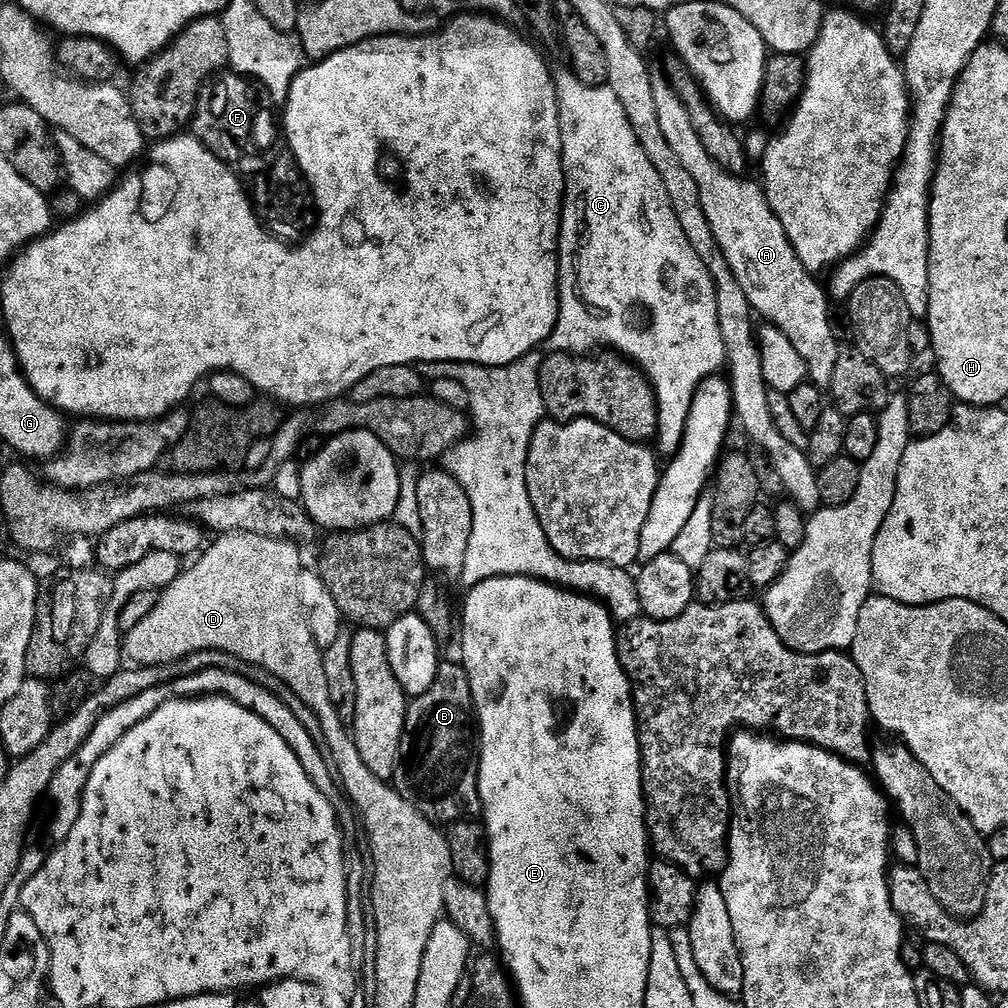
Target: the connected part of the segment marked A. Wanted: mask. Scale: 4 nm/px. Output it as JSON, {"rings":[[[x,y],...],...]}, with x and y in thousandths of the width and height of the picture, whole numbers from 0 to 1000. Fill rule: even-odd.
{"rings":[[[648,78],[649,99],[653,101],[653,115],[659,122],[659,134],[671,148],[672,155],[694,186],[696,204],[700,208],[706,230],[714,241],[714,248],[722,257],[726,270],[734,277],[746,301],[747,311],[759,313],[775,329],[780,330],[802,363],[807,378],[824,378],[835,342],[829,338],[825,313],[821,311],[822,291],[811,275],[795,260],[772,212],[762,198],[761,189],[738,175],[729,175],[704,153],[694,136],[694,128],[686,108],[662,78]]]}

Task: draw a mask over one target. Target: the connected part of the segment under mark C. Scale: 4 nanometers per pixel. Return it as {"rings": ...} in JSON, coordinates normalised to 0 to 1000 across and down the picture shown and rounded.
{"rings":[[[560,65],[557,71],[553,70],[551,72],[550,78],[552,80],[552,95],[556,98],[556,128],[558,129],[558,145],[560,146],[560,212],[556,219],[556,248],[561,259],[567,258],[567,290],[561,289],[557,295],[556,302],[556,315],[552,320],[552,325],[548,329],[546,334],[547,344],[552,347],[563,347],[568,351],[583,351],[588,347],[610,347],[614,352],[632,360],[636,365],[639,366],[643,371],[643,376],[647,378],[647,384],[651,387],[651,392],[653,394],[653,400],[655,403],[655,420],[656,427],[653,431],[653,438],[655,437],[654,447],[660,448],[663,454],[670,452],[671,448],[675,445],[675,440],[679,438],[680,426],[684,423],[684,409],[688,404],[688,397],[690,394],[690,389],[693,388],[694,382],[702,376],[703,373],[709,373],[715,368],[714,364],[717,366],[719,364],[722,348],[718,342],[718,335],[716,333],[716,323],[714,322],[714,313],[712,312],[712,292],[710,291],[710,278],[706,274],[706,270],[702,267],[699,255],[693,254],[688,248],[688,244],[684,240],[681,228],[677,228],[677,220],[673,216],[673,212],[669,204],[667,203],[667,197],[665,192],[661,188],[659,184],[659,178],[655,175],[654,169],[651,168],[651,163],[647,160],[631,130],[629,125],[613,93],[606,87],[606,85],[584,85],[582,83],[576,82],[575,78],[571,76],[571,72],[567,70],[566,66]]]}

